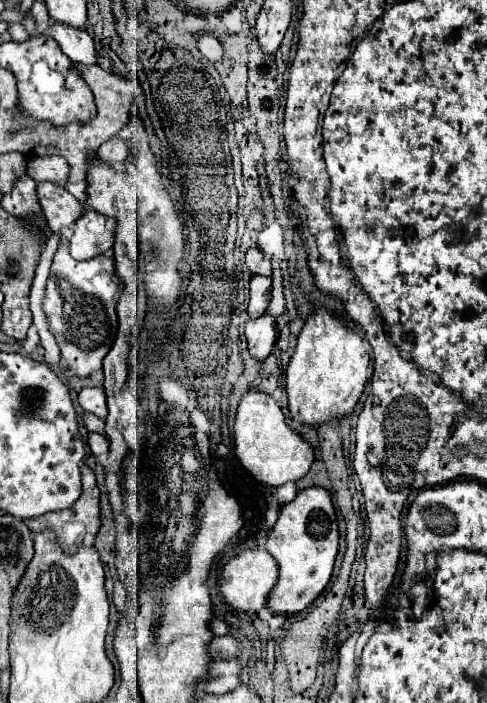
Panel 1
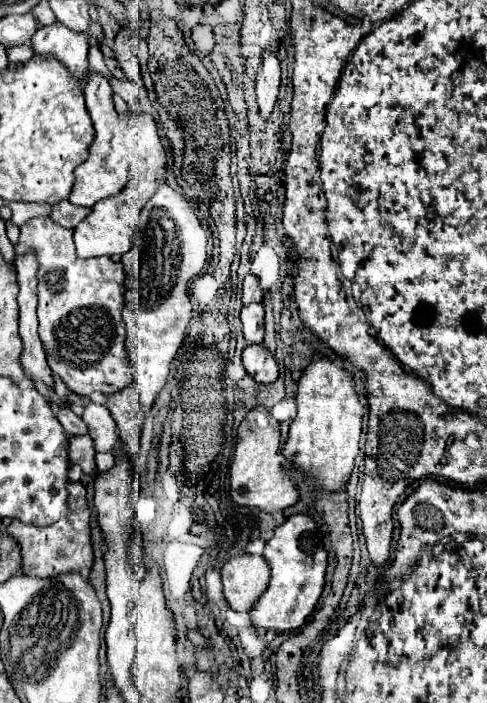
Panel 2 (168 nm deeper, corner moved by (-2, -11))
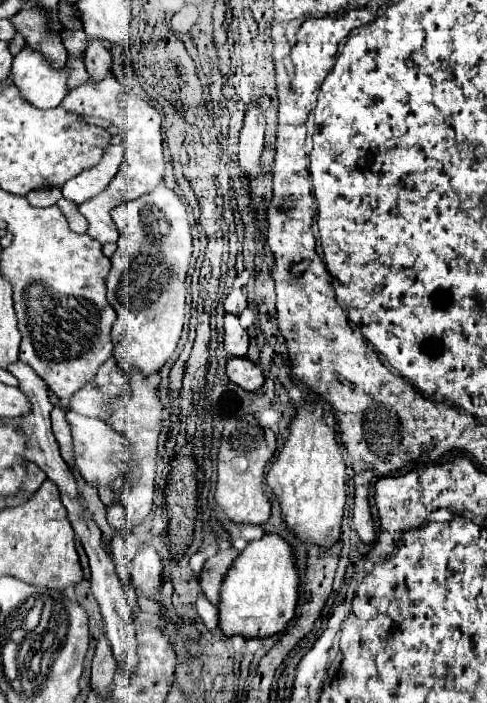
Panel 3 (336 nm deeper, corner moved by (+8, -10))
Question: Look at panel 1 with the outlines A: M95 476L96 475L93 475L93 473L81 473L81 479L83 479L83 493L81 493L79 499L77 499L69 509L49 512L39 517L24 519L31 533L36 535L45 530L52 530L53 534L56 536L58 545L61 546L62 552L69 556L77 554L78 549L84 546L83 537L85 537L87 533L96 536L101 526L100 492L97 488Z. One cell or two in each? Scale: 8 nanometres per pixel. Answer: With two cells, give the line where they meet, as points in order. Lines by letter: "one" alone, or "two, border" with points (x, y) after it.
A: one

